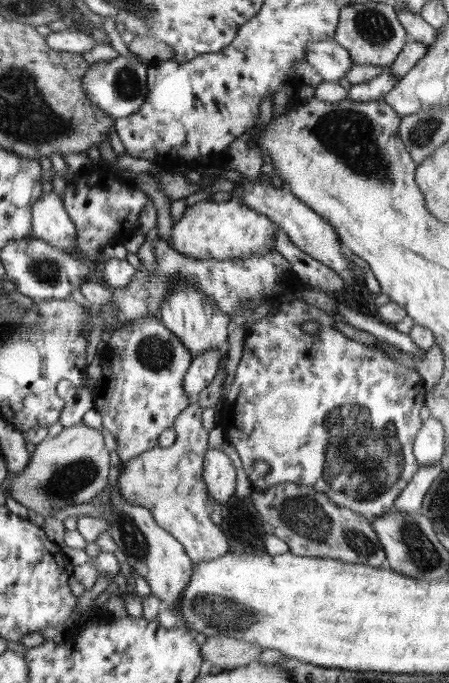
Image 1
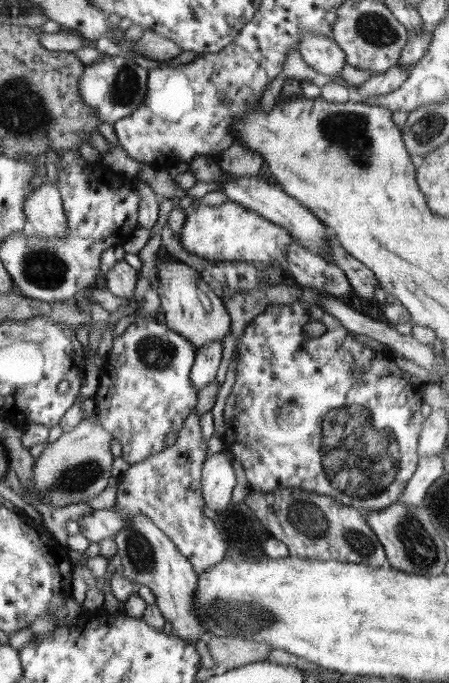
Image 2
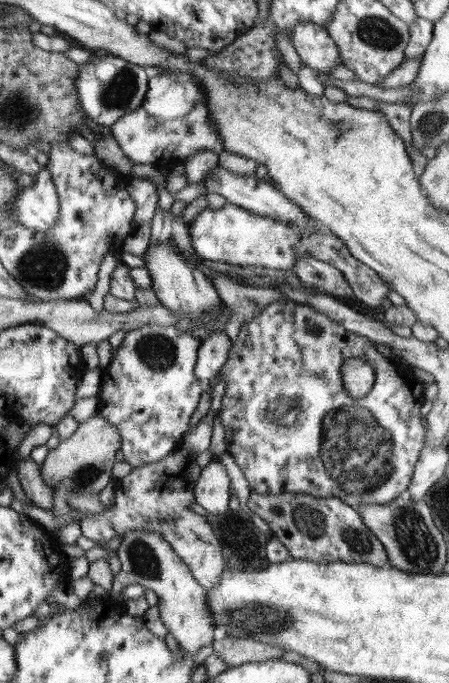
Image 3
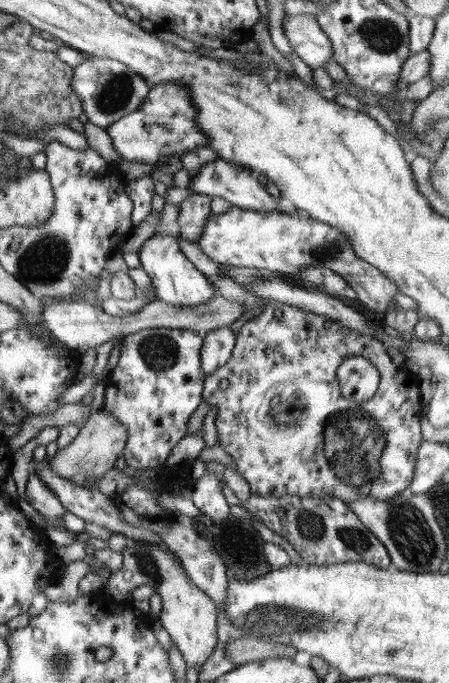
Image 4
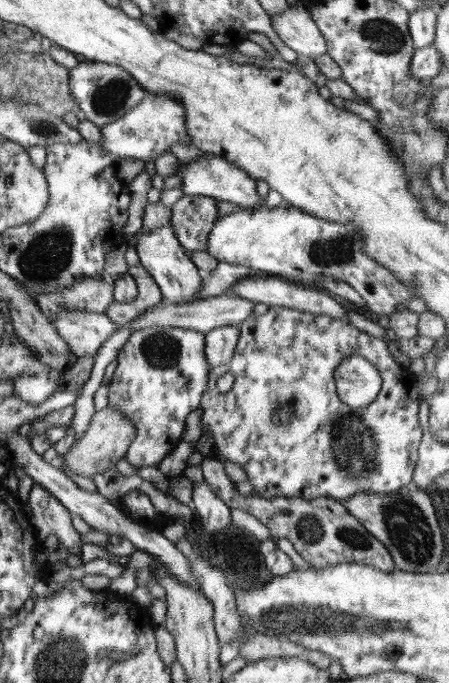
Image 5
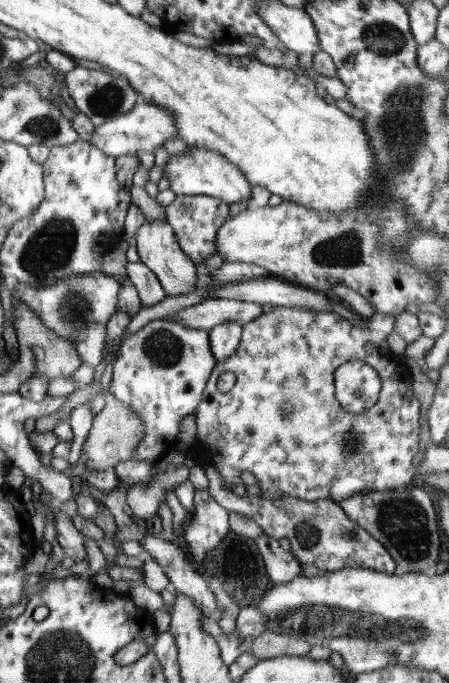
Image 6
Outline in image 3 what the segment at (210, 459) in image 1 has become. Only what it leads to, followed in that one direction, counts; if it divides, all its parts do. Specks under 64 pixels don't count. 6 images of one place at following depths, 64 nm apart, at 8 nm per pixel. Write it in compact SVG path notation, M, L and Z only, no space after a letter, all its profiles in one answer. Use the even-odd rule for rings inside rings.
M211 460L201 470L195 490L195 502L203 506L210 515L223 515L229 508L230 477L221 460Z

